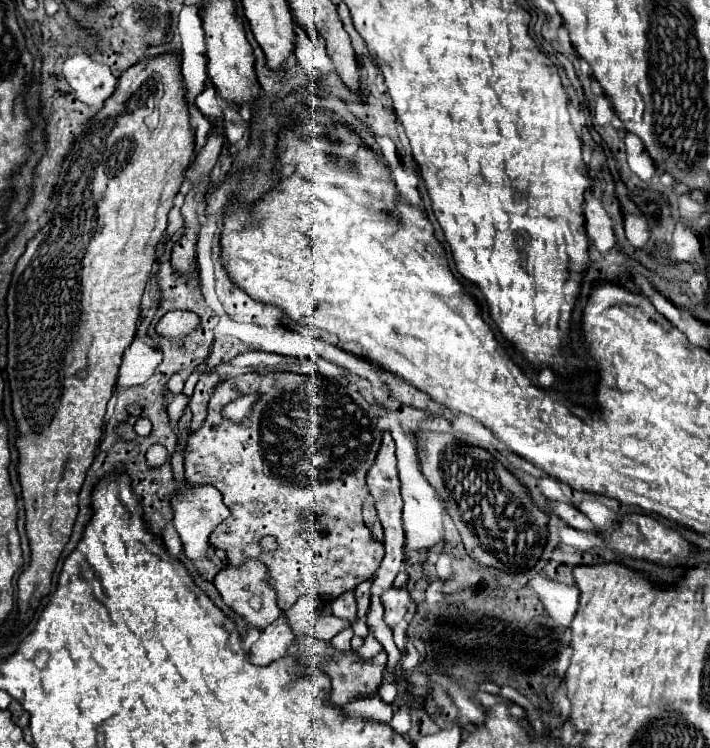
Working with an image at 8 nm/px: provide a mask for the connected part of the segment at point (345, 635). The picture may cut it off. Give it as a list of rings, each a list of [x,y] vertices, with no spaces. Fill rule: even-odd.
[[[346,628],[344,632],[340,632],[340,634],[334,638],[334,646],[336,646],[338,650],[348,652],[348,650],[350,650],[350,638],[352,638],[352,636],[354,636],[352,628]]]

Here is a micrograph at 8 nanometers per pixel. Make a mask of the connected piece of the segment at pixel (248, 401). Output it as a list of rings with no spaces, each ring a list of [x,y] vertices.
[[[248,394],[248,396],[240,396],[232,402],[228,402],[224,408],[222,408],[222,418],[230,420],[232,424],[240,424],[242,420],[248,418],[252,406],[260,400],[260,394]]]

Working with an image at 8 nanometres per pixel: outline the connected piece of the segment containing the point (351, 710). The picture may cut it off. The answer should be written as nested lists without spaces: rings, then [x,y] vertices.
[[[368,696],[354,700],[344,706],[344,712],[348,716],[366,716],[368,720],[384,720],[390,722],[392,718],[392,704],[384,702],[380,696]]]

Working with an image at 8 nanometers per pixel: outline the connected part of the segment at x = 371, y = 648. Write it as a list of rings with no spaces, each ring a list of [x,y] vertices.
[[[370,632],[368,636],[366,636],[366,640],[364,640],[364,646],[358,650],[358,654],[362,656],[362,658],[372,658],[374,654],[378,654],[378,652],[382,652],[382,644],[374,638],[374,634]]]

